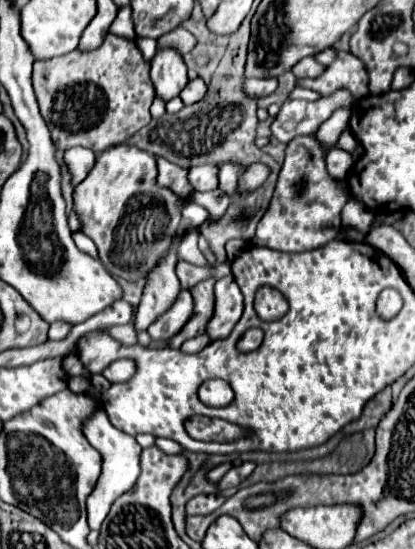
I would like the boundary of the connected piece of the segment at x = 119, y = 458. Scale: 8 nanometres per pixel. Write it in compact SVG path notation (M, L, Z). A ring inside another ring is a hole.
M98 411L94 417L88 419L86 427L84 427L84 435L86 439L98 447L98 451L104 455L104 463L102 463L102 475L94 487L94 491L90 493L88 497L88 525L90 529L100 529L104 517L108 515L110 511L110 505L120 497L124 495L126 491L130 491L134 487L134 483L138 481L138 475L140 475L140 453L142 453L142 447L136 443L134 437L126 435L124 431L118 431L108 415L104 411Z

